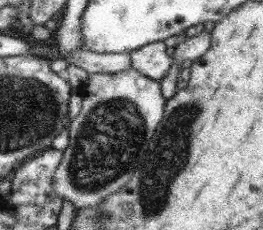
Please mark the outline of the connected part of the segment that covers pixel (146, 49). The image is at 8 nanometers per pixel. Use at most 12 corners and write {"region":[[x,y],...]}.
{"region":[[159,41],[129,52],[130,67],[160,82],[173,57]]}

